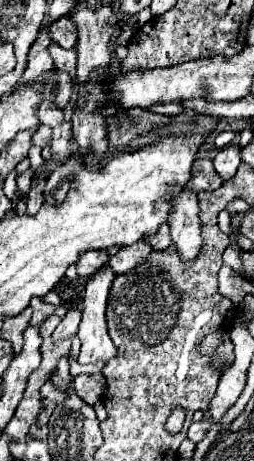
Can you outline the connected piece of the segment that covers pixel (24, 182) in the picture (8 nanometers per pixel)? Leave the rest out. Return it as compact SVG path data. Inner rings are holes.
M29 168L28 170L26 170L26 172L23 172L21 175L18 175L16 178L18 189L23 192L21 199L24 201L27 201L28 199L28 192L34 175L34 171Z

